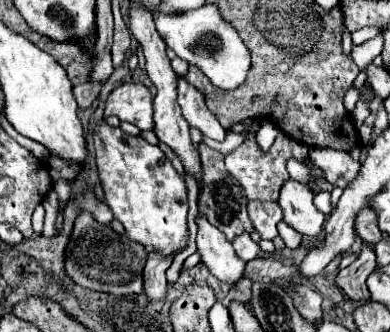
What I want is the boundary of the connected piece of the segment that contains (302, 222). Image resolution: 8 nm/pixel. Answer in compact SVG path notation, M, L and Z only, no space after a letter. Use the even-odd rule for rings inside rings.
M290 178L284 182L280 190L278 204L282 208L282 214L284 214L282 220L286 224L296 228L304 236L316 238L322 230L324 214L316 210L316 206L312 204L312 198L314 194L306 184Z

